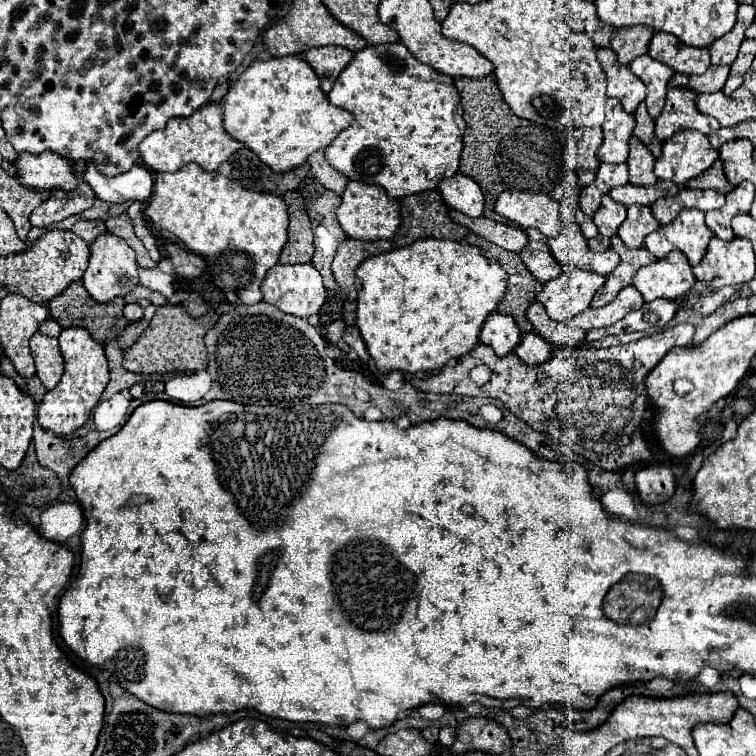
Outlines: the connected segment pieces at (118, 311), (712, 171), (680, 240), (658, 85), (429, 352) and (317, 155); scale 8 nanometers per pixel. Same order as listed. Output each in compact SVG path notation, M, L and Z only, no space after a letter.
M76 280L74 284L70 284L62 294L54 296L50 302L48 302L48 308L50 308L50 316L62 326L62 328L70 328L70 326L82 326L90 332L90 336L94 340L98 340L100 344L112 340L112 338L118 338L118 334L126 328L128 320L124 318L122 314L122 308L124 308L124 298L114 298L112 302L108 304L98 304L84 288L82 280Z
M716 160L704 174L700 174L698 178L692 178L686 186L688 188L710 188L710 190L716 190L720 194L728 194L730 190L734 190L734 186L724 176L722 160Z
M692 208L682 210L670 224L660 226L656 232L648 234L644 244L656 258L666 258L672 250L680 250L686 254L692 266L698 266L710 238L712 232L704 222L704 212Z
M644 54L632 62L632 72L646 84L646 88L648 88L648 96L646 96L648 112L652 118L658 118L658 114L662 112L662 106L664 106L668 80L672 78L674 70L670 70L670 66Z
M422 238L406 248L398 248L386 254L366 258L356 270L356 278L362 284L358 290L356 326L366 342L368 354L380 372L436 372L452 358L468 354L480 338L482 324L488 314L502 302L508 274L494 260L488 260L476 246Z
M314 152L314 154L310 154L308 164L310 164L310 168L312 168L312 174L318 178L318 182L320 182L324 188L328 188L328 190L332 190L332 192L336 192L336 194L342 194L342 192L344 192L344 188L346 188L346 184L348 184L348 178L346 178L344 174L340 174L338 170L334 170L334 168L326 162L324 152Z

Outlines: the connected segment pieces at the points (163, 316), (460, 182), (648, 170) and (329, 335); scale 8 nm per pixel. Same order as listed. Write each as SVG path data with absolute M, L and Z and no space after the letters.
M164 304L156 310L154 318L150 320L148 328L142 332L142 336L134 342L132 348L124 352L124 368L136 374L154 374L154 372L200 372L206 370L208 358L206 358L206 346L204 336L210 330L210 326L220 318L218 312L208 312L202 318L192 318L186 314L182 306Z
M458 172L452 178L442 180L438 188L450 208L460 210L470 218L478 218L484 214L484 194L472 178Z
M630 138L630 156L628 156L628 168L630 168L630 182L636 186L654 186L656 184L656 176L652 172L654 168L654 156L650 154L650 150L638 142L638 138Z
M336 320L336 322L332 322L332 324L328 326L328 330L326 330L326 340L328 340L330 344L338 344L338 342L342 340L342 332L344 332L344 322L342 322L342 320Z

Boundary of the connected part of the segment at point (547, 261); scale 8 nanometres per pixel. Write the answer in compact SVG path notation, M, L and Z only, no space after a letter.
M528 228L526 234L528 234L528 244L522 248L520 258L540 282L550 282L562 272L562 266L550 254L546 246L546 236L542 232L538 232L536 228Z

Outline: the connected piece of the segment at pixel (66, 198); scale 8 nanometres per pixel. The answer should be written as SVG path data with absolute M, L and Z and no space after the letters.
M80 182L74 192L56 190L46 202L42 202L30 214L30 224L36 228L46 228L52 222L60 222L68 216L88 210L94 204L94 200L96 200L96 194L94 190L90 190L90 186L86 186L86 182Z

